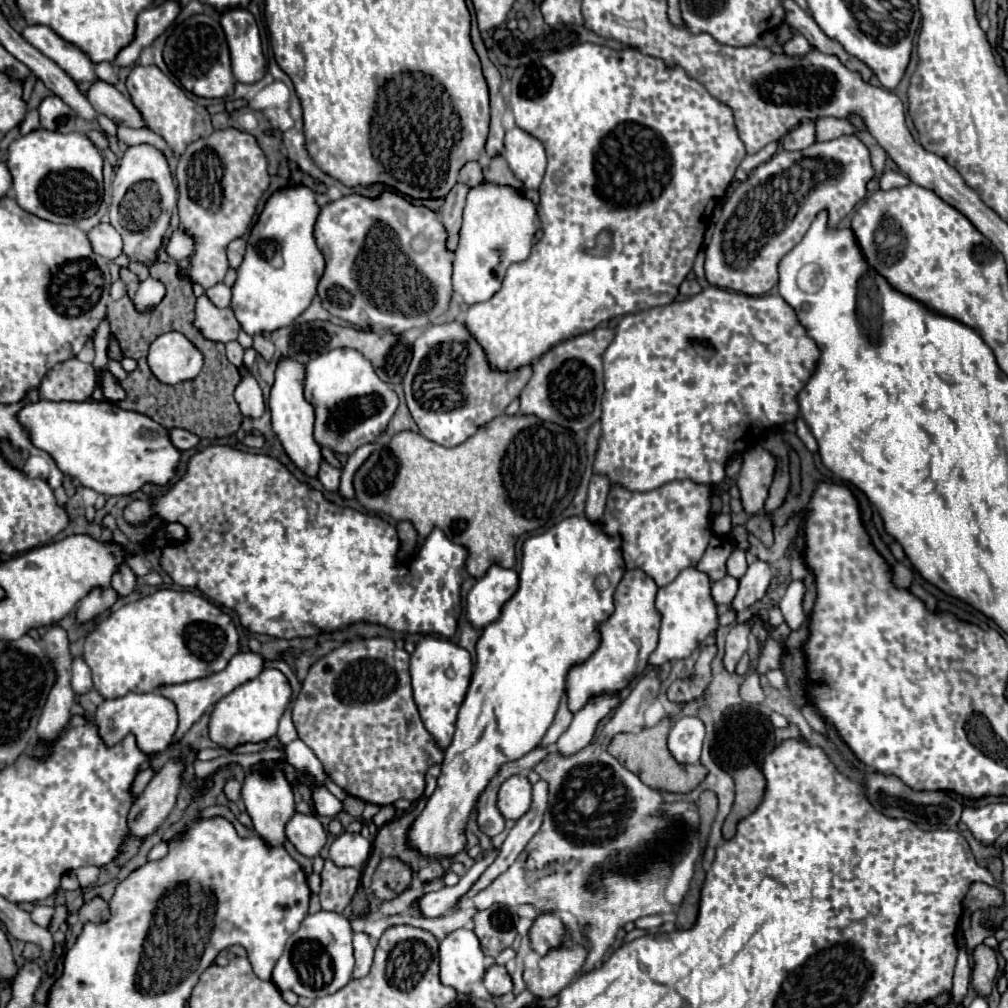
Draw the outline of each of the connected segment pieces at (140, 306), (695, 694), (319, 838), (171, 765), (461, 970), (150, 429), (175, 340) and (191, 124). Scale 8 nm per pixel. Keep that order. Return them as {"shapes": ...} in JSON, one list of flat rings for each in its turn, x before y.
{"shapes":[[[146,278,138,288,138,294,134,298,134,306,136,306,138,312,144,312,146,308,156,306,162,298,164,298,162,282,158,282,154,278]],[[704,646,700,650,700,656,694,664,694,672,692,676,688,678,680,678,680,680,674,680,668,688,668,700,676,702,676,704,688,704,688,702,694,702,696,698,700,698,710,680,712,680,712,670,710,670,710,664,712,664,712,658,716,656,716,646]],[[298,812,286,824,286,836,296,846,296,850,308,858,318,856,328,840,316,816,304,816]],[[168,760,168,764,154,774,146,790,134,800,128,812,128,830,132,838,152,836,166,820,176,804,182,768,180,760]],[[454,930,440,942,440,982,444,986,452,986,460,994,470,994,484,972,484,954,472,930]],[[36,402,22,408,18,420,30,430,32,444,46,450,66,476,104,496,128,496,138,492,144,484,166,486,180,466,180,450,172,444,164,426,146,414,124,410,112,402]],[[166,332,150,344,148,366,164,384,178,384,196,378,202,364,202,352,182,332]],[[136,64,126,80,126,88,130,92,132,102,146,118,146,128,160,134,176,156,180,156,190,142,198,138,206,138,214,132,210,124,210,114,206,112,206,108,202,108,200,104,188,98,185,90,178,88,158,66]]]}

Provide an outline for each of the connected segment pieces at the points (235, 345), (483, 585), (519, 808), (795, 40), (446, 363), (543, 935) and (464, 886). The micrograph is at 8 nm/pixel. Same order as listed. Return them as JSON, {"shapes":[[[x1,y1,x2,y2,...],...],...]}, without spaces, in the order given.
{"shapes":[[[228,342,226,344,226,356,228,356,228,360,234,364,234,366,242,366,242,356,244,356,244,348,240,346,240,342]],[[492,566,470,590,466,598,466,616,472,626,484,628,500,618,502,606,518,590,518,572]],[[524,774,508,778,498,792,498,808,504,818,520,820,532,806,532,784]],[[802,34,792,36,792,40,788,40,784,44,784,54,790,58,802,58,812,50,812,46,806,42,806,38,802,38]],[[460,320,434,324,414,342,414,356,402,380,408,410,424,438,452,448,466,442,482,426,502,416,532,378,532,366,520,370,492,368,474,334]],[[540,914,530,928,530,944,540,956,544,956,550,948,560,944,562,934,564,934,562,920,554,918,552,914]],[[498,848,492,850,490,854,482,856,480,860,476,860,476,864,460,878,460,882,456,886,444,886,442,890,438,892,430,892,430,894,424,894,420,898,420,904,418,904,418,910,424,918,438,918,438,916,444,916,448,910,452,910,454,902,466,892,470,890,470,886,480,878,480,874,494,862,494,858,498,856]]]}

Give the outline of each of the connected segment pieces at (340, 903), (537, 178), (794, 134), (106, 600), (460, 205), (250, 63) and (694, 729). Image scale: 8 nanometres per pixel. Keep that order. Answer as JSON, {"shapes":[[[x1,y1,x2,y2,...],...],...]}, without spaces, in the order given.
{"shapes":[[[332,860,324,862,322,870,322,890,320,904,330,912,344,912,350,906,350,900,360,884,358,868,340,868]],[[516,126,506,132,504,152,516,178,526,188,538,188,546,170,546,152,542,142]],[[802,120,794,130,790,130,784,140,782,140,782,148,784,150,804,150,810,144,814,144,814,126,810,120]],[[108,588,108,590,92,590,86,598,82,598,78,602,78,608,76,608,78,624,86,624,86,622,94,620,102,612,110,610,110,606,114,602,116,602,116,592,112,588]],[[458,182,446,196,446,202,444,206,440,208,440,218,450,234,448,238,448,246,450,250,456,248,456,242,458,242,458,230,460,230,460,224,462,224,462,210,464,210,464,202,466,202,466,194,468,194,468,186]],[[234,8,220,14,220,24,232,58,232,72,238,82,258,82,266,74,266,58,254,16,248,10]],[[696,716,678,720,668,734,668,750,678,764,696,764,704,740,704,722]]]}

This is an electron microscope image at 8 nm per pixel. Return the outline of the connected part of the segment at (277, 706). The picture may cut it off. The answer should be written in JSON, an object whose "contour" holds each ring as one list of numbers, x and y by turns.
{"contour":[[264,668,256,678,244,682,216,702,210,714,210,738,226,748,242,742,260,742,276,734,280,716,286,712,292,700,292,688,288,678,276,668]]}

